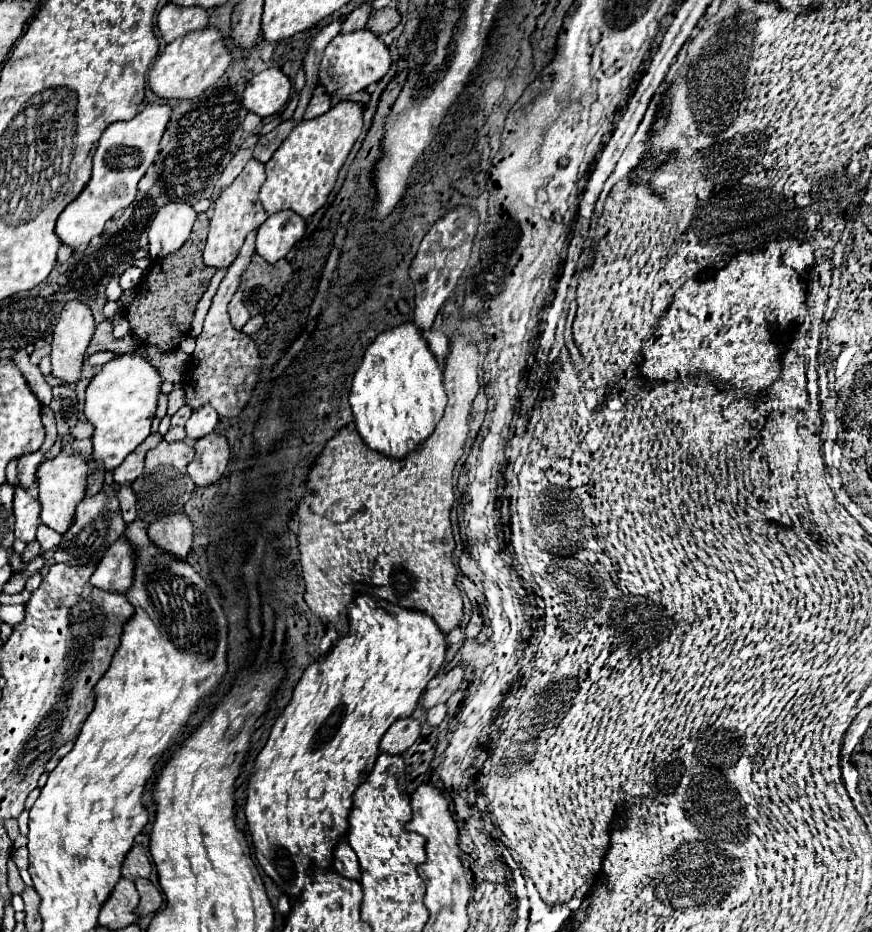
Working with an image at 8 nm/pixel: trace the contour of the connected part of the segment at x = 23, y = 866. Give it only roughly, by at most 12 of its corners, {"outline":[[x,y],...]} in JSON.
{"outline":[[27,848],[13,850],[13,862],[19,868],[23,882],[31,886],[27,872]]}

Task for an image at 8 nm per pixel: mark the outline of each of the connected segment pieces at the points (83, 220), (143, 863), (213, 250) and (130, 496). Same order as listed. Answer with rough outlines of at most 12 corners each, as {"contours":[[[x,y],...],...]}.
{"contours":[[[169,106],[111,124],[87,188],[59,216],[69,248],[89,244],[159,154]],[[139,844],[129,850],[121,874],[149,878],[151,862]],[[251,160],[215,200],[203,262],[231,266],[267,220],[265,164]],[[119,486],[119,502],[125,524],[135,522],[135,494]]]}

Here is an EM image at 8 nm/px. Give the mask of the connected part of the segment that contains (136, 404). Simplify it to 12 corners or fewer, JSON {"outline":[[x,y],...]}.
{"outline":[[131,352],[87,386],[93,458],[117,468],[151,432],[163,378]]}

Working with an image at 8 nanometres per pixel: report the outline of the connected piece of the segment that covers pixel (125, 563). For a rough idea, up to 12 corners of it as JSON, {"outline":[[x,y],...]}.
{"outline":[[119,538],[101,558],[91,584],[127,592],[133,584],[135,548]]}

